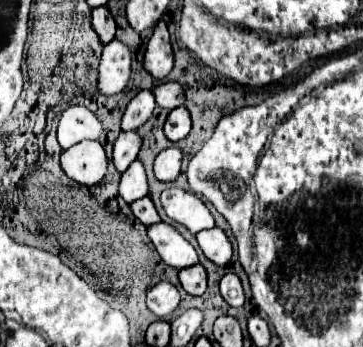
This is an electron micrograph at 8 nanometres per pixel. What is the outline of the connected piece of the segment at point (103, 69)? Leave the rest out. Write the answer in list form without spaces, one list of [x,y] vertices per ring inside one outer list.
[[[118,39],[104,45],[98,65],[98,91],[106,97],[118,95],[130,79],[130,49]]]

